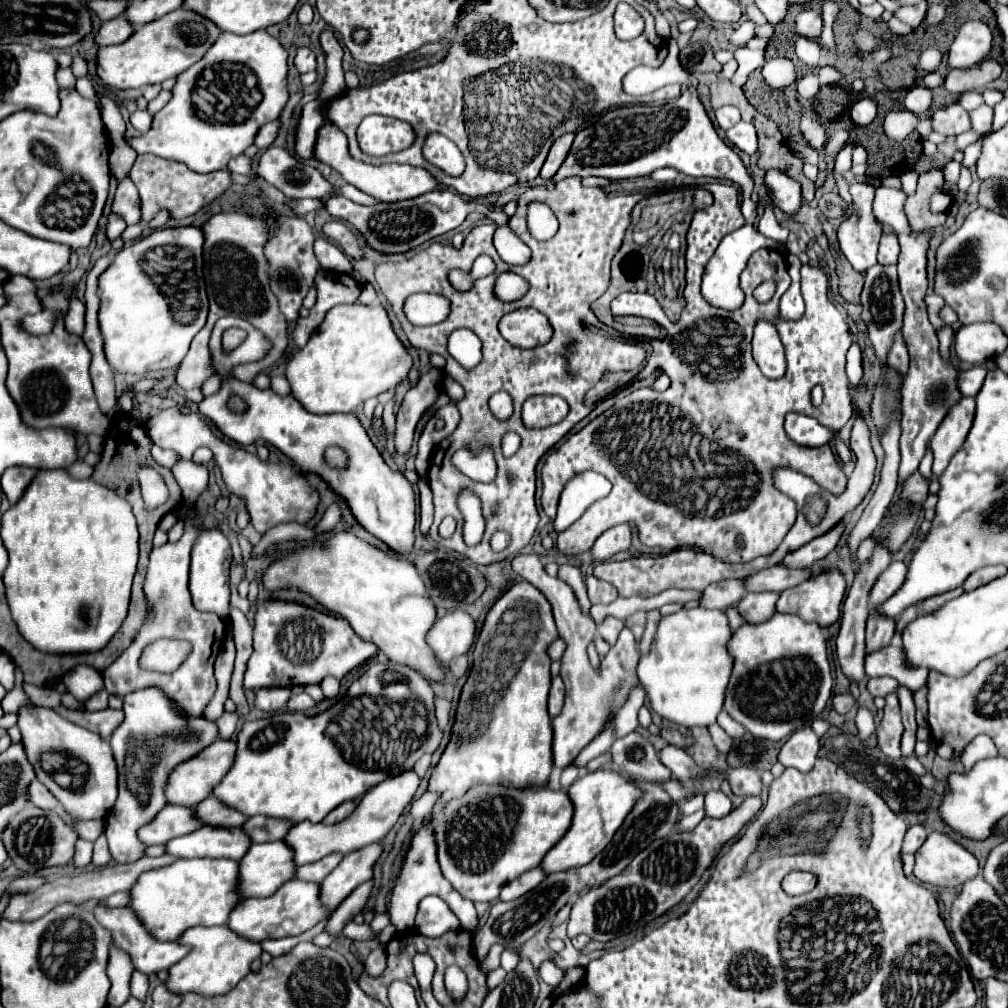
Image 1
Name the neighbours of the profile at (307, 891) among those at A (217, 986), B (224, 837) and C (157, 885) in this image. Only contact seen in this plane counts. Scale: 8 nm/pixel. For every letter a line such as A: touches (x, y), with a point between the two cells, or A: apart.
A: touches (240, 935)
B: apart
C: touches (231, 911)

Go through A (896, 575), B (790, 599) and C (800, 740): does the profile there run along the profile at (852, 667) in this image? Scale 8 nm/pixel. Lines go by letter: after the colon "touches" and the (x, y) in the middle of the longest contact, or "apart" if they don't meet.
A: touches (874, 584)
B: touches (841, 603)
C: apart

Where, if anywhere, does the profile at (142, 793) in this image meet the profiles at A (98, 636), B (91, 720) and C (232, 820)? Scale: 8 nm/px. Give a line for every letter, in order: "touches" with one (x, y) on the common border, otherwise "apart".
A: apart
B: touches (118, 725)
C: apart

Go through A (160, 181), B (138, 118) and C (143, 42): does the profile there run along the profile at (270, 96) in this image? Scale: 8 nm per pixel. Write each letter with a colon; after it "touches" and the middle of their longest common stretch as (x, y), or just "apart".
A: touches (183, 163)
B: touches (150, 125)
C: touches (201, 58)

